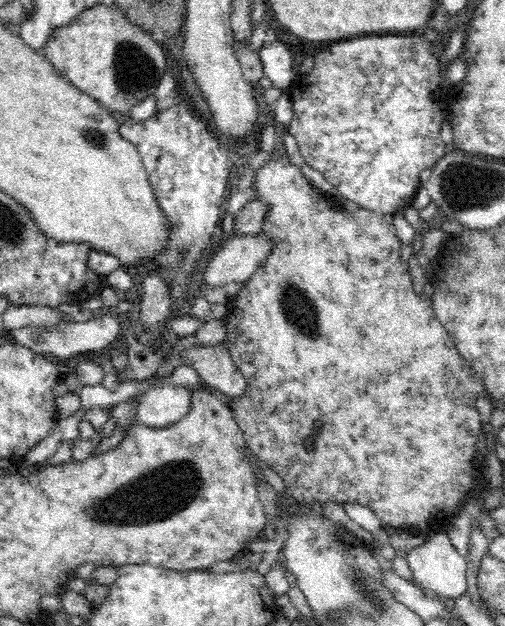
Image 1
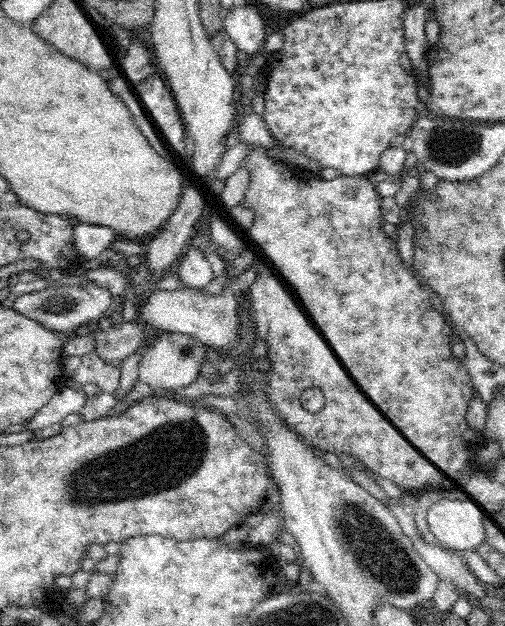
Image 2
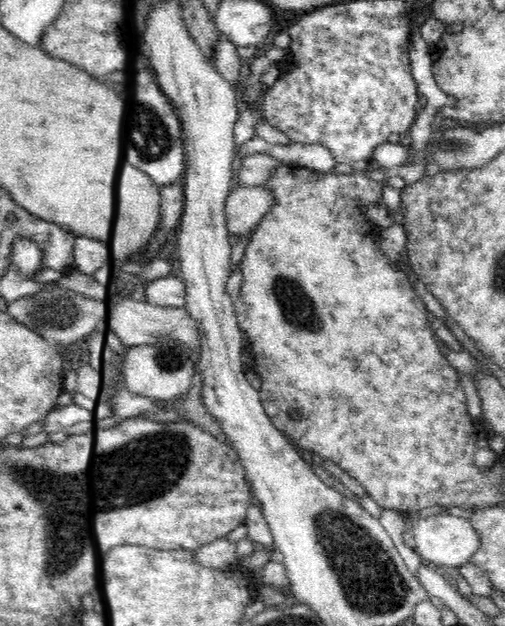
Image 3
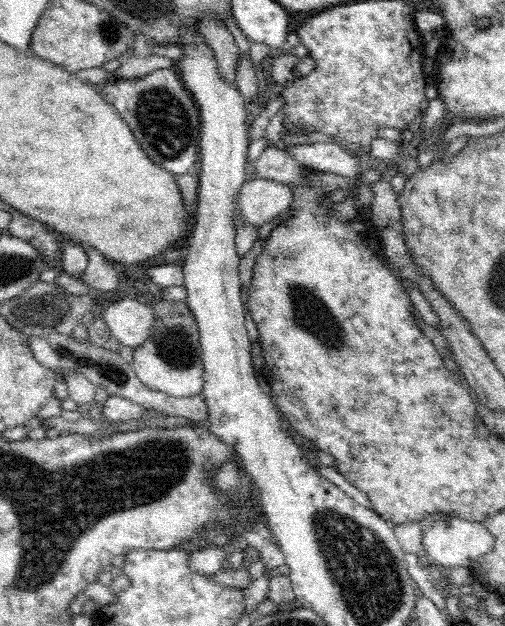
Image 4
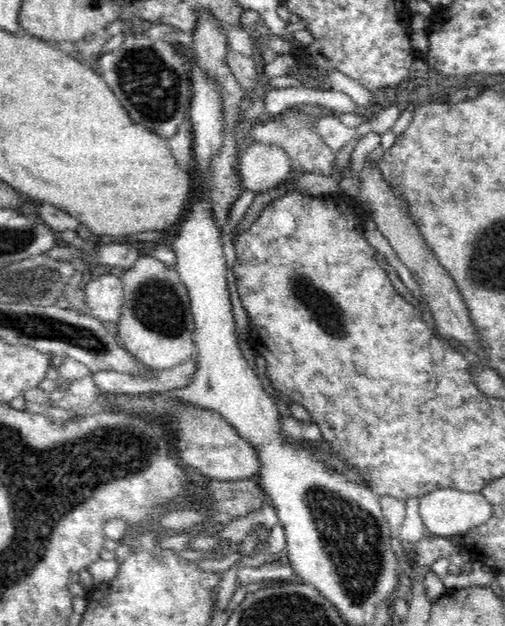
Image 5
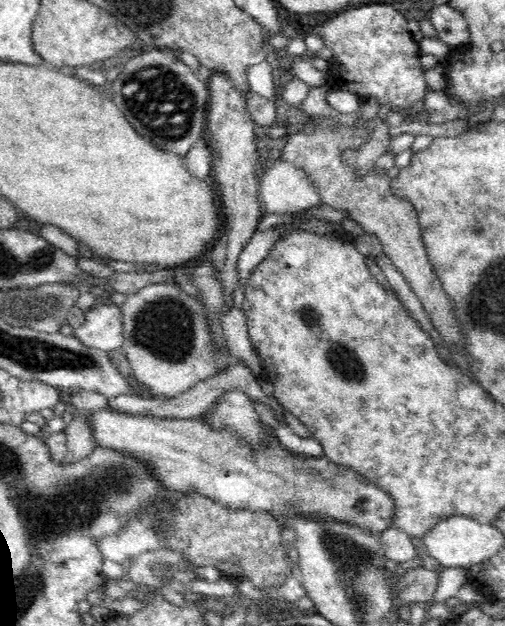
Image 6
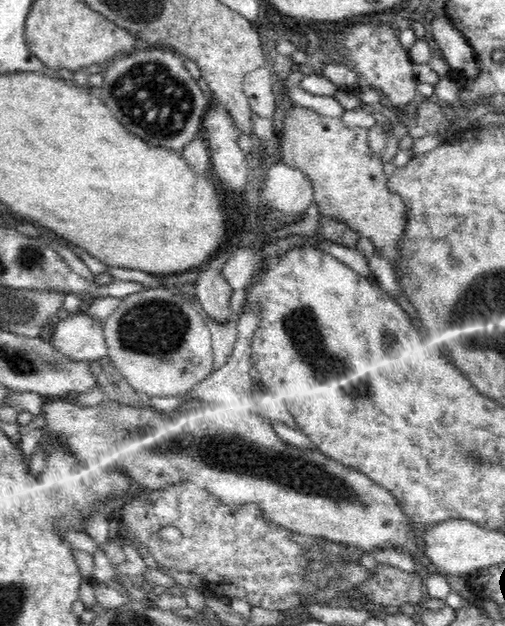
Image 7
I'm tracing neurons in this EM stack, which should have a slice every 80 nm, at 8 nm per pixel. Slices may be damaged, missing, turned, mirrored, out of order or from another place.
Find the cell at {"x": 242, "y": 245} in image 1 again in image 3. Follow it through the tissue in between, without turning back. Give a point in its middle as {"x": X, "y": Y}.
{"x": 248, "y": 205}

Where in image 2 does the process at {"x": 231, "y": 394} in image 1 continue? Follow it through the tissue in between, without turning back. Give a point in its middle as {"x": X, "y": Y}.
{"x": 214, "y": 320}

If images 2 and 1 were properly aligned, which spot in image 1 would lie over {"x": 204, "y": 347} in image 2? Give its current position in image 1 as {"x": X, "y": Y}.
{"x": 202, "y": 386}

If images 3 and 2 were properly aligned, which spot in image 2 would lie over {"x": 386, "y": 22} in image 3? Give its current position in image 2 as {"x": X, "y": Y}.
{"x": 382, "y": 22}

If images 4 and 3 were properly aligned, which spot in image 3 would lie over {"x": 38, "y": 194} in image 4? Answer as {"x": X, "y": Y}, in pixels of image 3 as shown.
{"x": 50, "y": 194}

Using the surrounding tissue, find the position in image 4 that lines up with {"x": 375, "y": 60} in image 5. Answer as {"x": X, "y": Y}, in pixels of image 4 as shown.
{"x": 388, "y": 90}

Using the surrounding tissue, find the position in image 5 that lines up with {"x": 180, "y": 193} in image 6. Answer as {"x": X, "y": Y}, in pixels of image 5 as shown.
{"x": 168, "y": 166}

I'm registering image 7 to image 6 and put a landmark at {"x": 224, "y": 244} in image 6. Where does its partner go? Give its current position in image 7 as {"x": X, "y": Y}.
{"x": 217, "y": 250}

